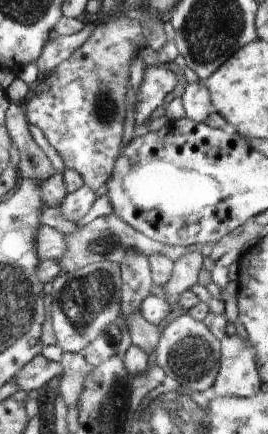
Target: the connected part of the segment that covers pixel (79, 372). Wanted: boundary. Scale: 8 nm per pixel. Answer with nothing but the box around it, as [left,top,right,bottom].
[59,352,92,407]

